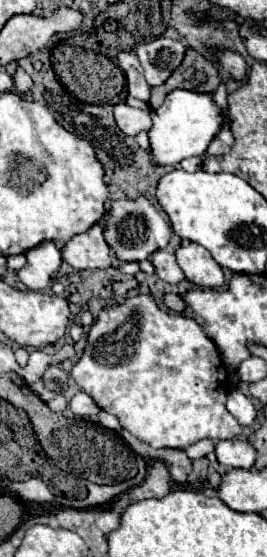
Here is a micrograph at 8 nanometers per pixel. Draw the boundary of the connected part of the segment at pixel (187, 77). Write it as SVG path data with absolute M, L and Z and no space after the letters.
M187 49L183 63L173 71L173 75L163 85L151 89L149 107L157 109L163 103L163 99L175 89L215 93L219 81L221 81L219 69L211 61L207 61L201 53L197 53L195 49Z

